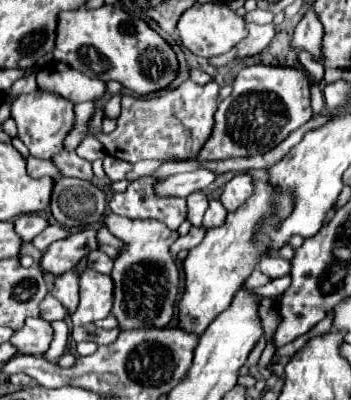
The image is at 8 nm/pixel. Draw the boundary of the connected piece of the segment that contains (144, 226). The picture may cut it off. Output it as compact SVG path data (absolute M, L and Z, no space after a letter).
M109 214L105 218L105 224L111 234L121 238L125 242L125 250L119 252L111 278L115 282L115 300L113 300L113 316L119 320L121 330L133 330L133 328L163 328L171 322L175 312L175 302L179 296L179 270L175 266L173 256L169 254L169 246L179 238L177 230L169 230L165 224L155 220L129 220L121 218L117 214Z

